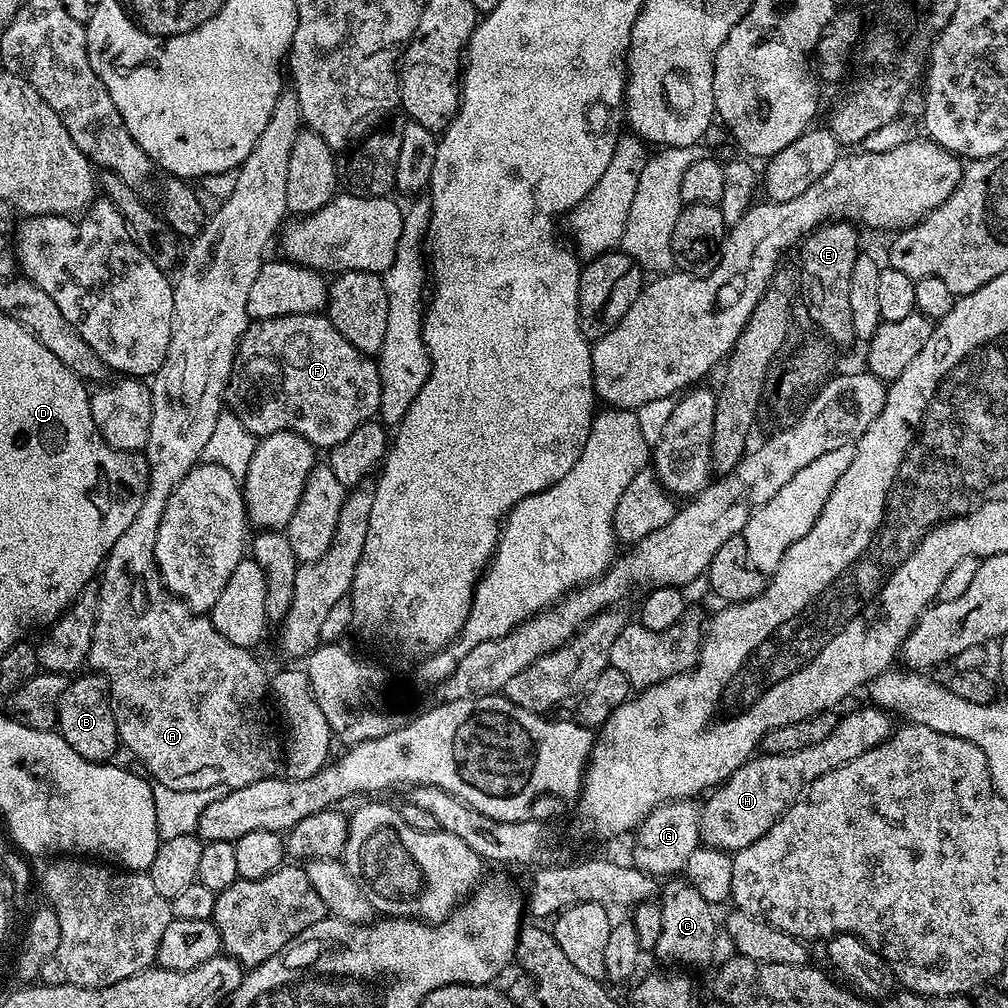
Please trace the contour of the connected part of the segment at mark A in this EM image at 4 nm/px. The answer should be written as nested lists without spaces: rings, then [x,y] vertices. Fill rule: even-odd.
[[[281,91],[278,102],[274,102],[274,110],[270,114],[270,122],[266,122],[266,130],[262,130],[262,134],[258,134],[258,142],[254,142],[254,150],[244,159],[238,171],[235,173],[236,181],[232,184],[232,193],[225,198],[220,204],[220,209],[216,213],[207,217],[204,228],[194,237],[191,237],[189,246],[183,253],[182,259],[178,265],[178,271],[174,276],[172,293],[174,294],[174,314],[172,315],[172,337],[170,338],[170,346],[166,350],[166,358],[162,362],[162,366],[156,371],[155,376],[151,377],[150,387],[152,389],[152,413],[150,414],[150,438],[146,442],[142,455],[148,460],[148,489],[144,495],[142,507],[138,509],[138,514],[134,514],[134,522],[130,522],[126,526],[126,530],[120,532],[118,542],[114,542],[114,546],[108,552],[108,559],[104,562],[102,575],[98,580],[98,603],[96,606],[96,625],[94,626],[94,638],[90,642],[90,654],[88,655],[87,667],[93,673],[99,674],[106,678],[108,683],[108,695],[112,697],[112,713],[114,714],[114,722],[116,729],[120,735],[121,745],[126,749],[129,748],[138,759],[144,763],[143,771],[155,782],[161,783],[162,786],[168,786],[171,790],[180,791],[198,791],[210,790],[214,786],[228,786],[230,789],[241,788],[242,786],[250,786],[259,780],[265,780],[271,776],[277,775],[282,768],[282,740],[278,735],[278,728],[272,725],[272,716],[268,713],[268,704],[270,708],[270,676],[269,673],[264,673],[264,668],[260,665],[260,660],[255,655],[255,651],[243,648],[242,646],[234,646],[234,642],[230,642],[226,638],[222,638],[222,634],[218,634],[218,630],[212,625],[211,619],[207,615],[197,614],[188,607],[184,601],[173,596],[167,591],[164,584],[160,580],[160,572],[156,568],[156,559],[154,558],[154,542],[156,541],[156,531],[162,522],[162,514],[166,514],[166,502],[170,502],[170,494],[174,494],[174,490],[178,486],[178,482],[182,482],[182,478],[186,478],[186,474],[190,474],[190,470],[201,463],[200,455],[203,448],[206,446],[206,441],[210,439],[210,434],[214,431],[214,422],[218,422],[222,409],[226,404],[226,393],[228,390],[228,379],[232,373],[232,363],[236,357],[236,348],[240,344],[242,334],[249,326],[248,311],[246,310],[246,301],[250,295],[250,286],[254,283],[254,278],[258,274],[258,270],[265,264],[266,255],[264,251],[268,248],[268,243],[277,239],[278,233],[281,231],[282,225],[285,223],[286,217],[289,215],[288,199],[286,198],[286,177],[290,171],[290,150],[294,150],[294,142],[298,138],[298,134],[302,130],[302,121],[300,119],[300,107],[298,106],[298,98],[295,91]]]

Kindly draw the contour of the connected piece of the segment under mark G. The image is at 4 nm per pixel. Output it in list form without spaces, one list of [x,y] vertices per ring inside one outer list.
[[[695,799],[668,800],[658,806],[640,827],[635,829],[636,841],[632,844],[631,863],[643,872],[657,878],[672,878],[683,873],[686,862],[690,862],[690,854],[701,847],[700,809]]]

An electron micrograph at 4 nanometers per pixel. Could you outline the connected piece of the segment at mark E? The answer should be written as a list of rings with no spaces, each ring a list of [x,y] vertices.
[[[829,222],[815,228],[811,234],[804,237],[799,245],[800,252],[800,292],[804,295],[804,308],[810,319],[816,323],[816,328],[829,345],[837,349],[848,348],[857,343],[854,334],[854,322],[850,322],[850,273],[854,271],[854,262],[862,254],[860,236],[857,225],[852,222]]]

